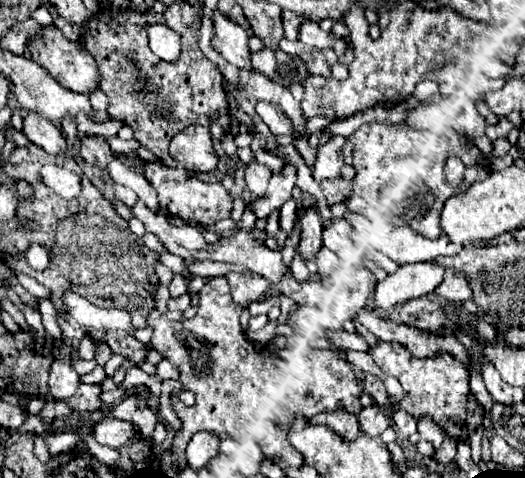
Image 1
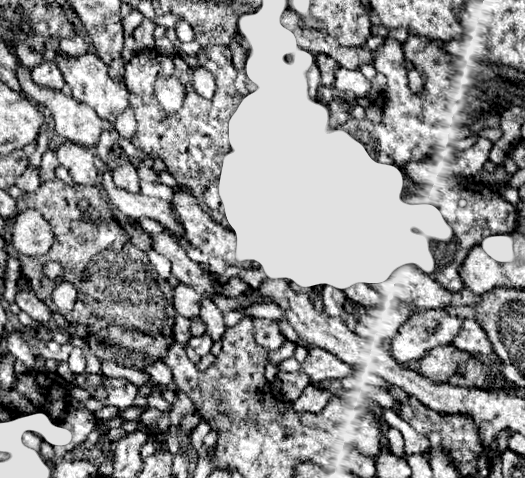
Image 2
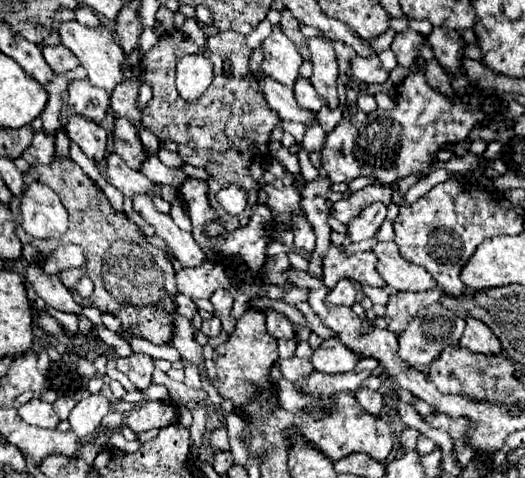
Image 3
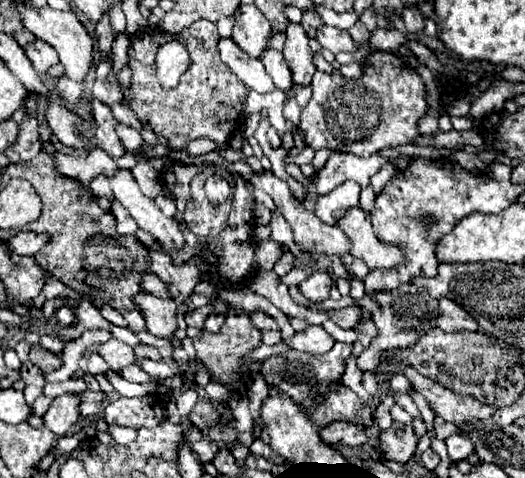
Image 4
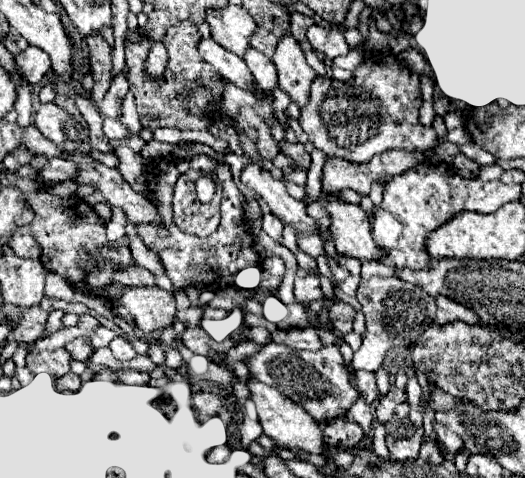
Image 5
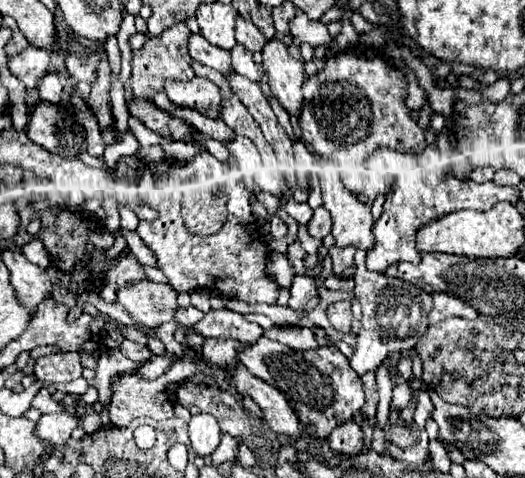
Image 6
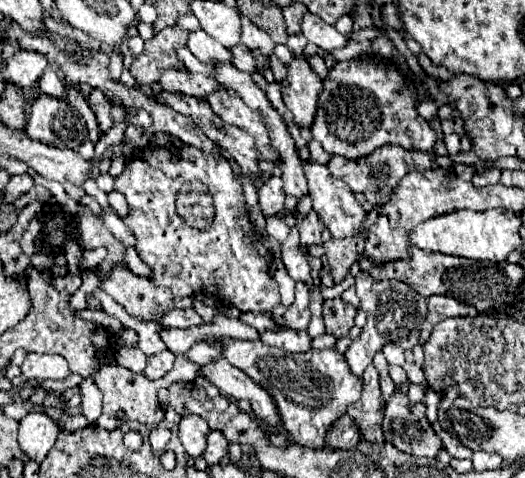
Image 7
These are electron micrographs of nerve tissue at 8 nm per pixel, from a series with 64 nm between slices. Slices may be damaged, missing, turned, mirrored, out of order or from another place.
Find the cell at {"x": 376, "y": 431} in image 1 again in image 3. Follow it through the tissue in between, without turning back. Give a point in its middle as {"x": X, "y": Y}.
{"x": 406, "y": 471}

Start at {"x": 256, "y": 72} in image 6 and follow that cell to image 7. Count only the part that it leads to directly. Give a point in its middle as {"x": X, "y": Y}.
{"x": 244, "y": 60}

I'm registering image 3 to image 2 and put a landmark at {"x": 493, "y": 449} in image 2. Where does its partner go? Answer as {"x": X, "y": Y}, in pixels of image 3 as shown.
{"x": 506, "y": 449}

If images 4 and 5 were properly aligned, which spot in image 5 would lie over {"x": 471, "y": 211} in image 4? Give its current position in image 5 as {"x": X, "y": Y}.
{"x": 466, "y": 211}

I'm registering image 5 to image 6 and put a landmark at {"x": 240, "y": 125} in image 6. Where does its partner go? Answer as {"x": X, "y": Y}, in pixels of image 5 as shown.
{"x": 243, "y": 124}

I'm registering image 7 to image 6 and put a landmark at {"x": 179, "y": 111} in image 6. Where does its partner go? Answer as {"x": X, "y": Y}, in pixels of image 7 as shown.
{"x": 180, "y": 108}

